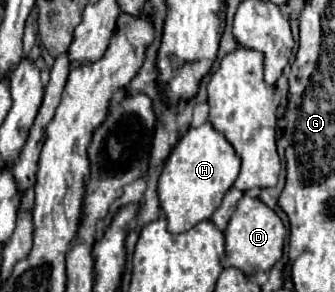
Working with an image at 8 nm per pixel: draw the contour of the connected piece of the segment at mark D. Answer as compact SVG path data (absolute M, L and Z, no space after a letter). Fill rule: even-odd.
M247 193L237 203L237 209L225 229L225 255L221 259L223 267L235 267L245 275L253 275L253 271L271 269L283 255L285 245L285 225L283 221L259 199L251 199Z

